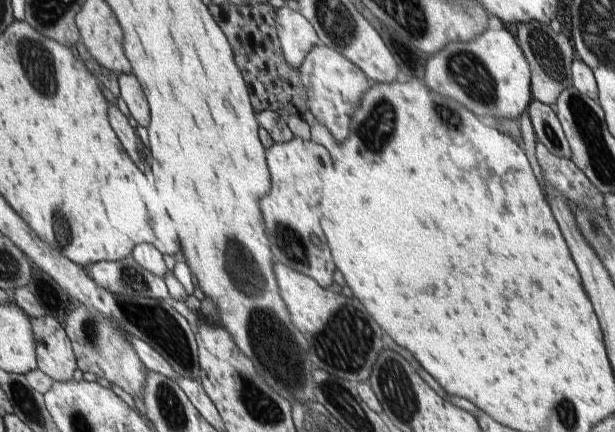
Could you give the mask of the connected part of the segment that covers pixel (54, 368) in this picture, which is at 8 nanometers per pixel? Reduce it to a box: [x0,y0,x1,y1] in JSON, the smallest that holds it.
[30,315,78,382]

